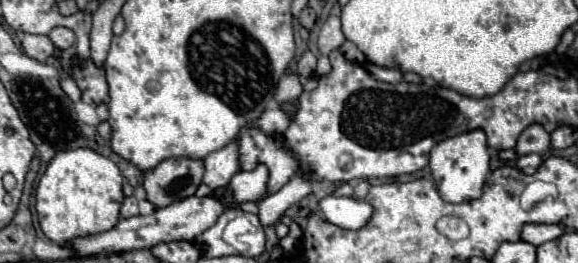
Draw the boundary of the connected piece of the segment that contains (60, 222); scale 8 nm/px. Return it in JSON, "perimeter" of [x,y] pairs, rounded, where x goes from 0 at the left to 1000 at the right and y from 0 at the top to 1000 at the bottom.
{"perimeter":[[[123,567],[99,582],[99,597],[92,597],[81,650],[74,658],[61,741],[61,795],[74,886],[88,916],[116,932],[130,901],[154,901],[196,871],[209,825],[209,703],[213,665],[192,605],[157,567]]]}

